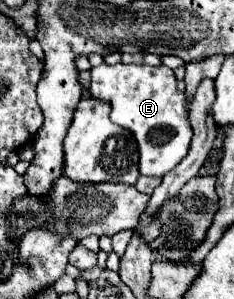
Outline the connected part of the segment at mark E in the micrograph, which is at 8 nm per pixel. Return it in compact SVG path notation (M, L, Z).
M102 63L98 67L92 67L92 83L88 91L94 99L108 101L112 107L110 119L134 135L138 143L142 175L164 177L164 173L172 171L178 161L186 157L192 139L192 127L188 125L184 93L178 91L172 69L164 65L148 67Z

